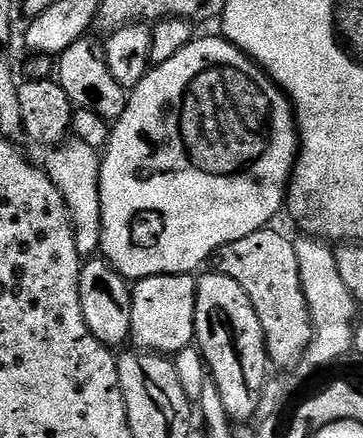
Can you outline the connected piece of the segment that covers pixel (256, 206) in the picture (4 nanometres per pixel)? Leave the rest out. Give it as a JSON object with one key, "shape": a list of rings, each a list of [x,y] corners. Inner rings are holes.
{"shape":[[[222,36],[216,38],[199,38],[192,37],[189,44],[185,44],[185,48],[181,48],[181,52],[177,52],[177,56],[173,56],[170,60],[152,65],[147,71],[147,75],[141,80],[141,84],[137,84],[135,89],[130,91],[127,99],[127,107],[125,112],[121,112],[119,118],[114,119],[111,130],[111,139],[107,142],[107,151],[104,149],[101,154],[101,165],[99,168],[99,191],[101,192],[101,244],[99,245],[102,257],[116,270],[123,278],[128,280],[138,280],[148,278],[149,276],[161,276],[162,274],[195,274],[202,271],[203,265],[210,263],[214,259],[215,253],[219,251],[225,244],[229,244],[233,240],[241,240],[244,236],[253,236],[253,232],[258,230],[266,230],[272,225],[271,222],[278,216],[279,210],[284,209],[287,200],[287,188],[291,185],[291,174],[295,171],[295,159],[301,153],[301,139],[299,137],[299,128],[295,120],[295,108],[291,105],[290,98],[283,93],[283,89],[271,80],[271,77],[263,71],[263,69],[255,64],[253,59],[248,56],[244,50],[239,50],[231,42]]]}

